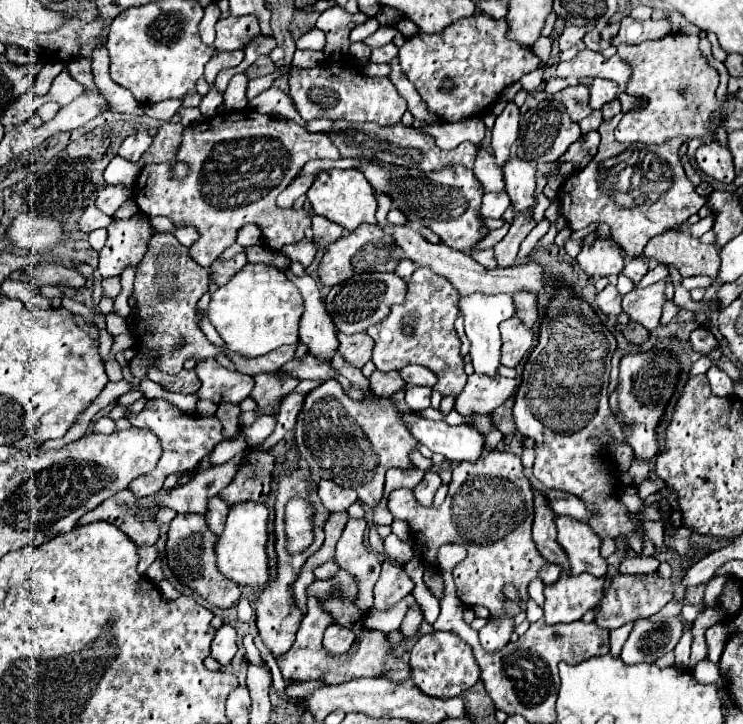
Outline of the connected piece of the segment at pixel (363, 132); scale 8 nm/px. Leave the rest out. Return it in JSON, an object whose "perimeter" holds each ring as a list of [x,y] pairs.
{"perimeter":[[[336,121],[330,131],[326,131],[330,141],[338,147],[342,157],[368,157],[378,159],[382,163],[400,165],[406,169],[418,169],[418,171],[440,171],[444,167],[462,165],[466,169],[472,169],[474,157],[476,157],[476,145],[462,143],[460,147],[444,151],[434,143],[430,135],[424,135],[412,127],[406,127],[402,123],[396,123],[392,127],[380,127],[374,123],[348,123],[348,121]]]}

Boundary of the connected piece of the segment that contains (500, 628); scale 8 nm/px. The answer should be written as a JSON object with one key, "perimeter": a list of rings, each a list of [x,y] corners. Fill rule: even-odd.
{"perimeter":[[[490,619],[480,629],[480,643],[488,653],[494,653],[496,649],[502,649],[514,631],[514,619]]]}

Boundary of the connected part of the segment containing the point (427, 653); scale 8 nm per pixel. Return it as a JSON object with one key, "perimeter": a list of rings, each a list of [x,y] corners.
{"perimeter":[[[442,631],[442,633],[430,633],[418,637],[416,645],[410,651],[410,665],[414,669],[414,685],[438,699],[450,699],[462,695],[466,689],[470,689],[480,679],[480,667],[474,659],[472,647],[464,643],[458,635]]]}

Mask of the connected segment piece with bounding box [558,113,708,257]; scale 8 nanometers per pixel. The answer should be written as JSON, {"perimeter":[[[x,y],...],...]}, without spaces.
{"perimeter":[[[618,113],[616,117],[612,117],[608,121],[602,121],[602,125],[598,129],[598,133],[602,137],[598,153],[584,169],[574,171],[564,181],[558,199],[560,199],[560,213],[568,221],[570,229],[584,229],[590,223],[606,223],[612,229],[612,237],[624,247],[626,255],[638,257],[638,255],[642,255],[646,243],[652,237],[656,237],[664,231],[670,231],[670,229],[678,229],[682,223],[688,221],[690,215],[696,215],[698,209],[708,203],[708,197],[700,197],[696,193],[696,185],[686,177],[684,167],[680,163],[678,149],[682,143],[686,143],[686,137],[674,137],[660,145],[646,145],[646,143],[624,145],[614,139],[614,127],[620,123],[620,119],[622,119],[622,113]]]}

